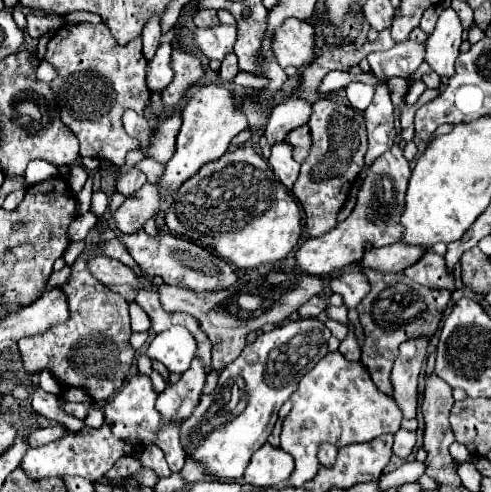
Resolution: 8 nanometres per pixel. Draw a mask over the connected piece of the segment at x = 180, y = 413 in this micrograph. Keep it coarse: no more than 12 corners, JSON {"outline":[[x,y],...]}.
{"outline":[[205,365],[189,371],[159,395],[163,421],[189,417],[201,401]]}

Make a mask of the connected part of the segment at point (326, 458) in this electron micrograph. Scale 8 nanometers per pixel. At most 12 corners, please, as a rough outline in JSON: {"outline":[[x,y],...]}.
{"outline":[[330,443],[319,446],[317,457],[321,464],[331,467],[338,450]]}

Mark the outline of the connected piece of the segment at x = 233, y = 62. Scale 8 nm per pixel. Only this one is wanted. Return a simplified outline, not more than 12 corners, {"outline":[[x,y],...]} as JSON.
{"outline":[[229,55],[221,61],[217,71],[219,81],[233,81],[239,67],[237,55]]}

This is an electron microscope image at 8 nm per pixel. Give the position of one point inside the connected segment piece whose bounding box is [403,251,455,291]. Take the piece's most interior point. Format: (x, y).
(430, 270)

